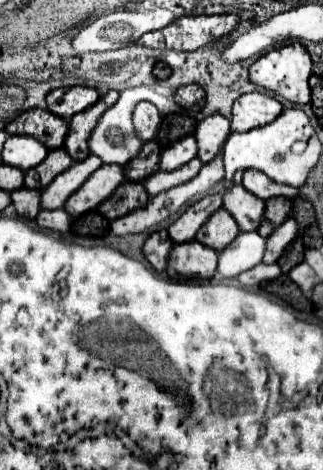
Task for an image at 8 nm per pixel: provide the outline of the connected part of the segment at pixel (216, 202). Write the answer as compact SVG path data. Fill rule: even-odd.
M222 194L204 196L196 204L192 204L170 228L168 234L174 242L190 242L194 240L196 232L202 228L202 224L222 206Z

